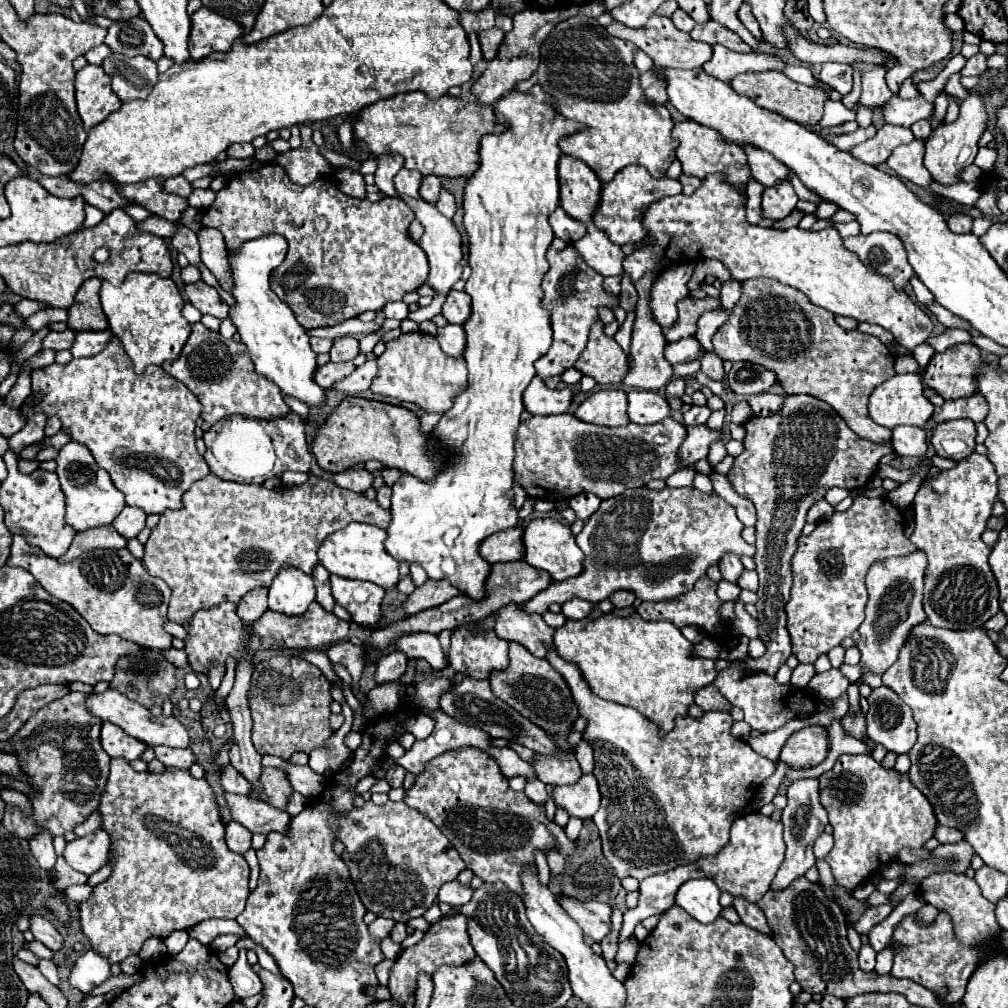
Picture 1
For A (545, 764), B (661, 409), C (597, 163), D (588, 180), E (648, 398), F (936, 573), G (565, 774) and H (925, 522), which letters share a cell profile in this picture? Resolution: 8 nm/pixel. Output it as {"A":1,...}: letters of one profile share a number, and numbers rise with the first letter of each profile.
{"A":1,"B":2,"C":3,"D":4,"E":2,"F":5,"G":1,"H":5}

